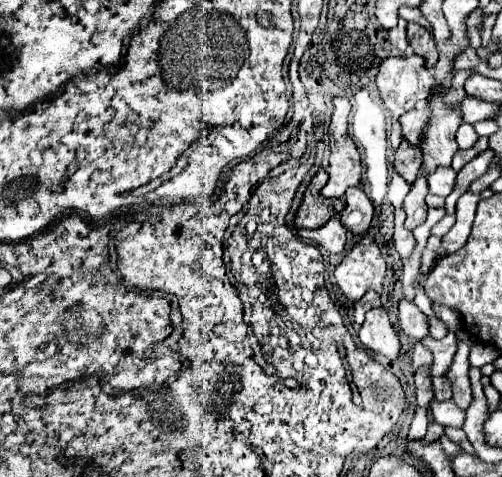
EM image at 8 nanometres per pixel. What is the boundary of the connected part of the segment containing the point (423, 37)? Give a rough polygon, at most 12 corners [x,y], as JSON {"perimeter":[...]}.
{"perimeter":[[408,23],[408,43],[426,67],[438,61],[436,41],[422,25]]}

